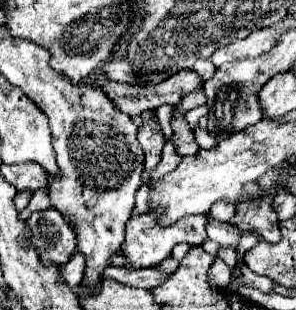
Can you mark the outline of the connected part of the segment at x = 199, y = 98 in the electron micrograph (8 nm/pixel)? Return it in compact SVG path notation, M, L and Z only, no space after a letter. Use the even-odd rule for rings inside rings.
M201 89L191 92L191 94L187 94L187 96L185 96L185 98L183 98L181 101L181 104L177 106L177 108L182 115L185 115L185 113L189 110L205 105L206 102L206 96L203 92L203 89Z

